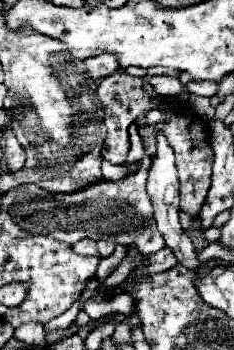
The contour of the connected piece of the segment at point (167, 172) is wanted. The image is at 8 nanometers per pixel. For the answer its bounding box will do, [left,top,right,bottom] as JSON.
[146,132,202,268]

